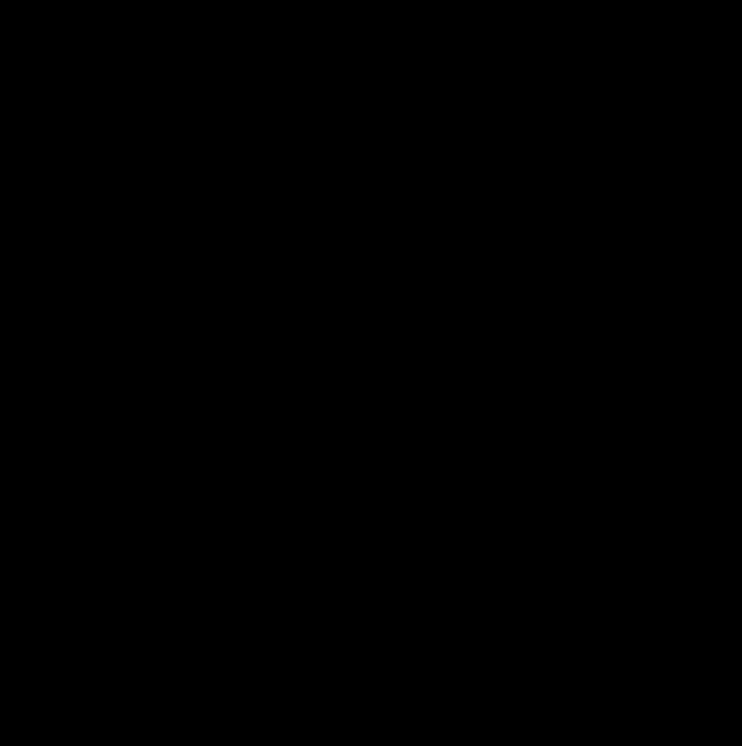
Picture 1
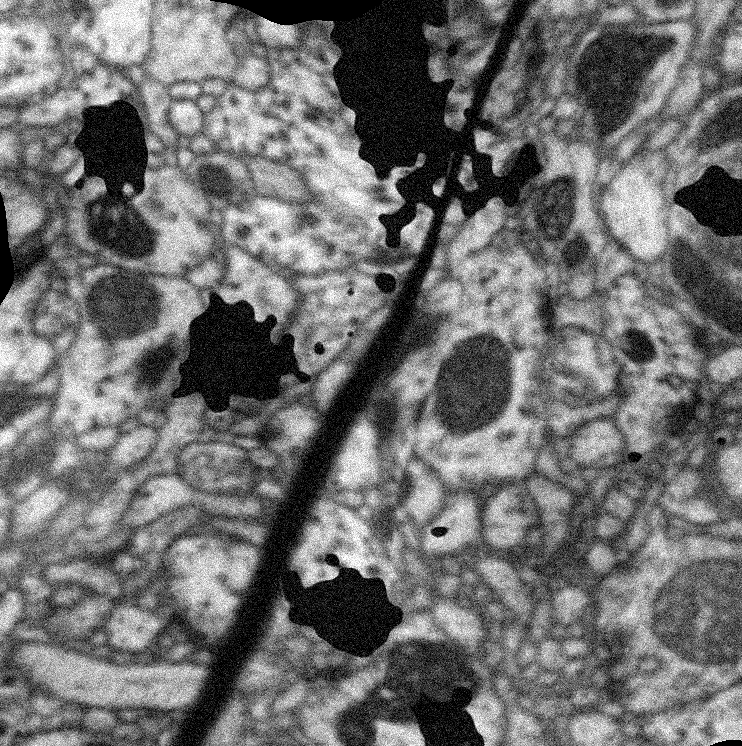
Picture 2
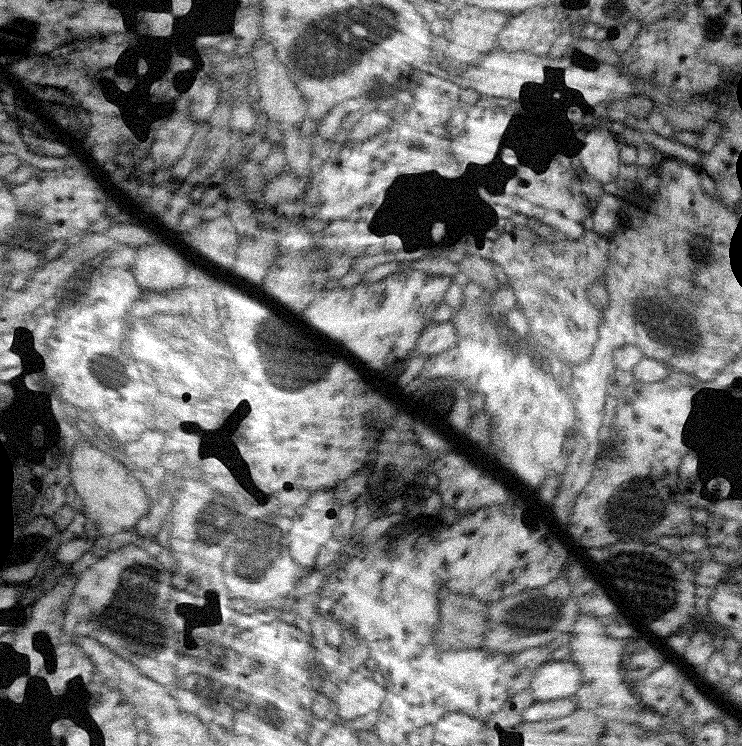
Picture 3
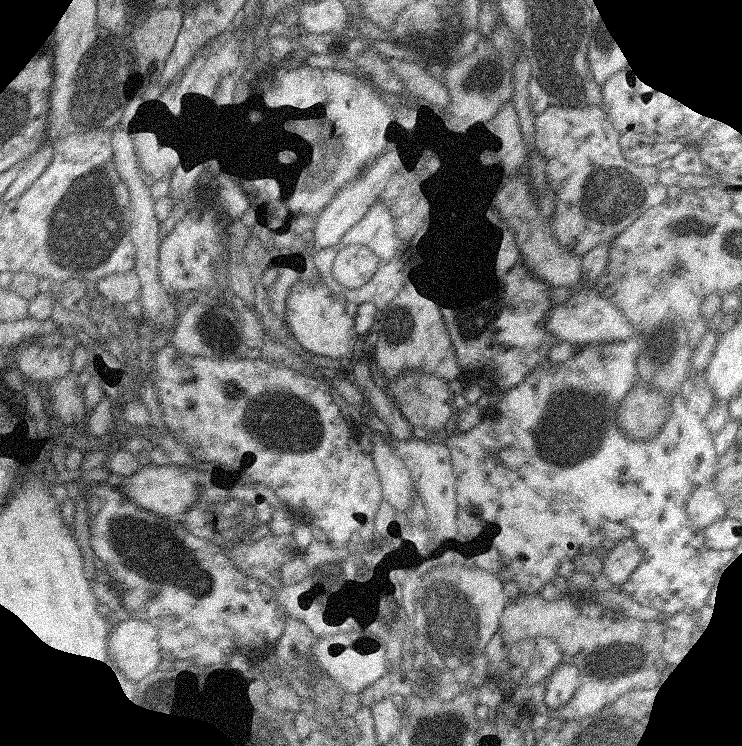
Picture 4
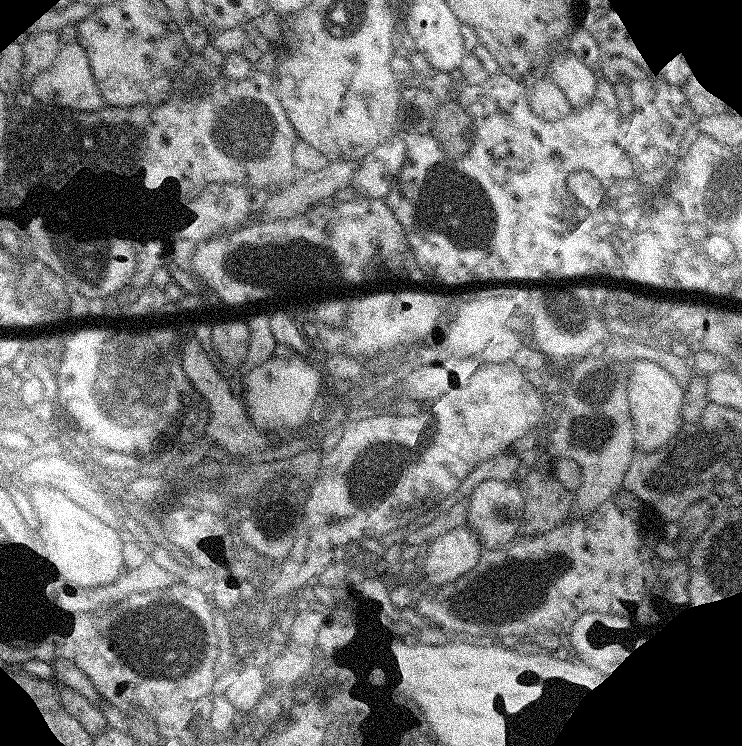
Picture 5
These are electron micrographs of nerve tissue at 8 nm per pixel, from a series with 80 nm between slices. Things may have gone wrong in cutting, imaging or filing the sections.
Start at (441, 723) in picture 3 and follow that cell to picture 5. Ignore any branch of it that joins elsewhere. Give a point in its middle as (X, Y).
(546, 98)

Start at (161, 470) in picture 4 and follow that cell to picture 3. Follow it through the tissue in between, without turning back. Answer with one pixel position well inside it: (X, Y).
(160, 268)

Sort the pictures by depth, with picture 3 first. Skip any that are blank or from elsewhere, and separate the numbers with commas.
3, 2, 4, 5

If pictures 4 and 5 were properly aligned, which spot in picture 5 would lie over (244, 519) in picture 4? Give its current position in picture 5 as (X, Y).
(500, 507)

